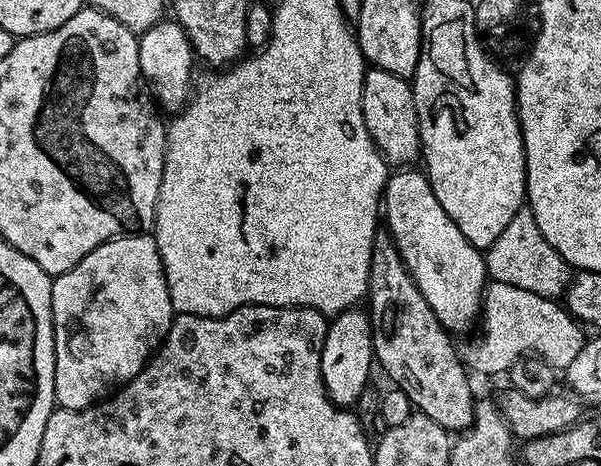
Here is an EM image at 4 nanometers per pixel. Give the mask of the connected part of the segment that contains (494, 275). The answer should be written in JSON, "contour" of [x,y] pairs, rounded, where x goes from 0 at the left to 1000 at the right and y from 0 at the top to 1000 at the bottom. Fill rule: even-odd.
{"contour":[[[880,446],[867,448],[847,483],[820,515],[820,524],[807,539],[810,556],[810,594],[817,605],[854,609],[854,618],[874,618],[874,627],[894,627],[894,635],[907,635],[925,644],[942,633],[953,594],[952,573],[900,506],[900,489],[894,489],[894,472]]]}

